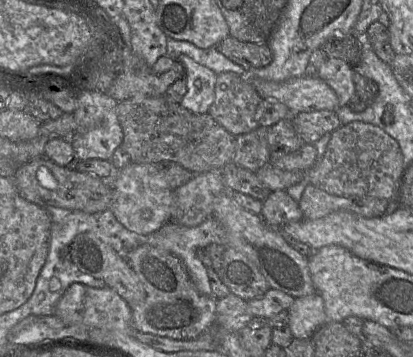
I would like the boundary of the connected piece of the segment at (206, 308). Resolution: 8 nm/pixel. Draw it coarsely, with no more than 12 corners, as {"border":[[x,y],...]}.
{"border":[[149,244],[124,254],[145,290],[135,330],[191,340],[218,299],[179,257]]}

